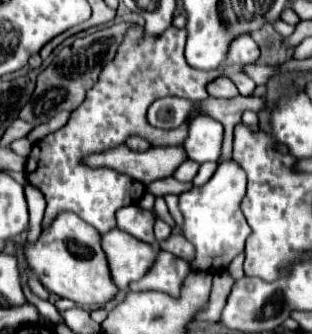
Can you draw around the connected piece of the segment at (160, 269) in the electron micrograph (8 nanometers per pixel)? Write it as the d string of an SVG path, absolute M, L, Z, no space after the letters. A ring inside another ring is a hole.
M154 245L154 249L158 249L156 265L152 265L146 277L142 277L140 281L134 281L130 289L132 291L160 291L172 297L180 297L184 279L192 271L188 261L174 257L172 253L164 253L158 245Z

